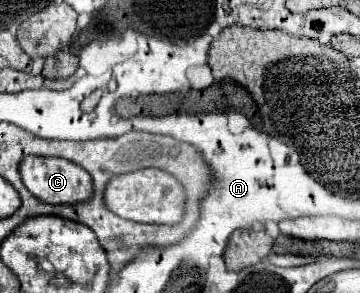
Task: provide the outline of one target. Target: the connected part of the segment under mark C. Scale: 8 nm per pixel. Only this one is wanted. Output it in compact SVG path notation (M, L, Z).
M27 155L21 159L19 165L19 175L23 185L27 187L27 191L31 195L35 195L39 201L45 203L65 203L65 205L73 205L73 203L81 203L87 201L93 193L93 185L91 185L91 177L85 169L81 169L79 165L67 161L67 159L59 159L59 157L39 157L39 155Z

